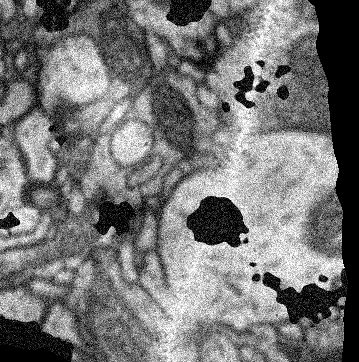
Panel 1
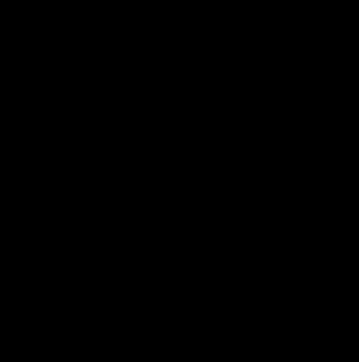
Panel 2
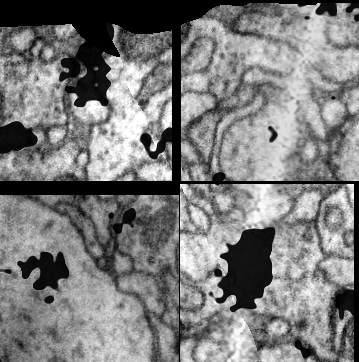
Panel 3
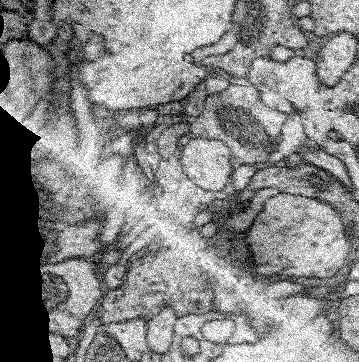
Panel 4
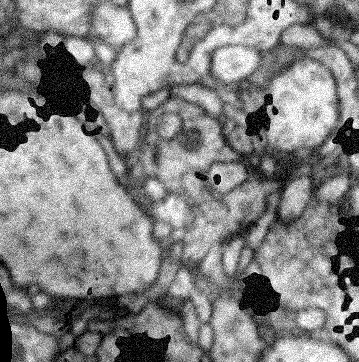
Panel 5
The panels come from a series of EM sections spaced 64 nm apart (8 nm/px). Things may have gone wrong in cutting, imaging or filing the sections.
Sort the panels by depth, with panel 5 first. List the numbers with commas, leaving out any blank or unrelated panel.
5, 3, 4, 1

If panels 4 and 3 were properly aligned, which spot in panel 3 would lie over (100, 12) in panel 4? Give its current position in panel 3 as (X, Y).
(62, 356)

